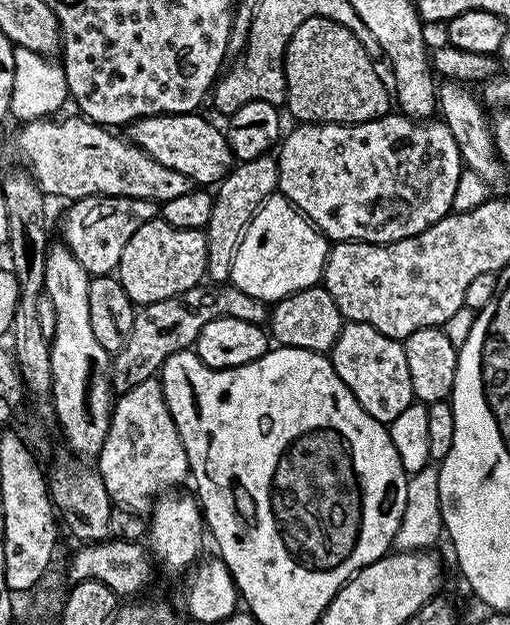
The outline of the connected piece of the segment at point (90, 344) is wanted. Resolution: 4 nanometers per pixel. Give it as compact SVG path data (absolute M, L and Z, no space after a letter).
M56 240L49 245L45 252L45 286L44 292L54 304L54 312L57 313L54 334L50 339L51 350L49 352L50 368L52 369L52 403L56 407L56 420L58 430L64 433L68 446L77 459L99 459L100 449L108 435L110 420L112 419L112 407L114 405L114 391L110 377L110 355L102 344L94 336L94 327L90 324L90 284L92 278L78 264L78 260L65 246L63 241Z

